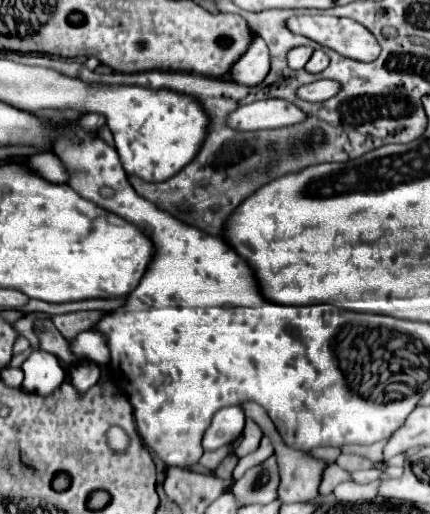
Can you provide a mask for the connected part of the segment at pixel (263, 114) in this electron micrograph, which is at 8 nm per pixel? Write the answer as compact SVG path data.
M268 99L246 105L232 113L232 125L236 129L266 129L302 123L308 115L288 99Z

